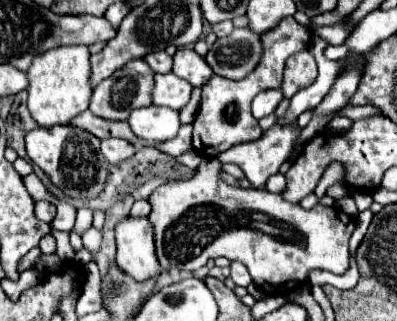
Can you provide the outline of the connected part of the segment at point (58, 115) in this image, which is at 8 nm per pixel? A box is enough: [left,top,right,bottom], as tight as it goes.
[27,45,93,127]

